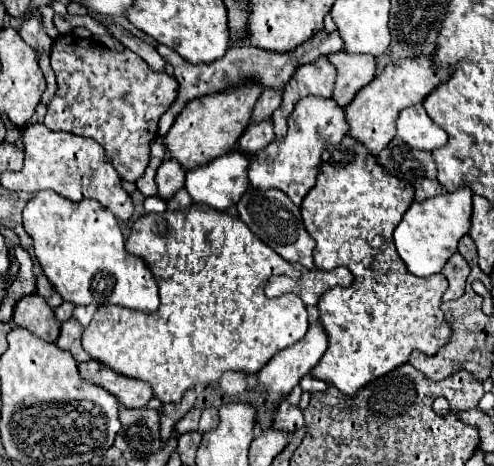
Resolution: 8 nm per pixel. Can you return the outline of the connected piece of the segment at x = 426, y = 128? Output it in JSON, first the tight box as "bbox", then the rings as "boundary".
{"bbox":[396,105,448,151],"boundary":[[[422,105],[406,107],[404,111],[400,111],[396,127],[398,127],[396,137],[400,137],[412,149],[434,151],[434,149],[446,145],[446,141],[448,141],[446,131],[428,117],[428,113]]]}

